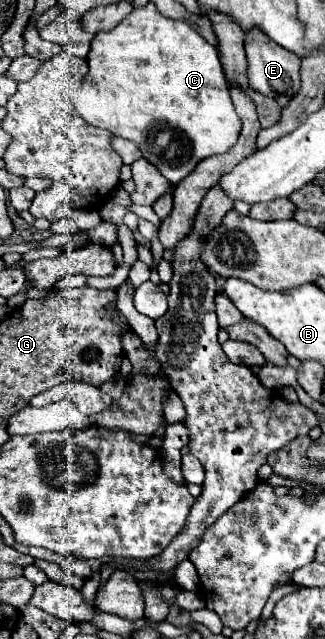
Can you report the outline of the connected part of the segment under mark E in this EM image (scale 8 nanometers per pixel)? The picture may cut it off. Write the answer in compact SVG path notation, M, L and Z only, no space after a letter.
M250 32L246 38L246 56L248 56L248 84L254 92L260 92L266 98L272 98L278 102L280 108L286 108L286 104L298 94L300 88L300 58L294 56L294 52L274 44L270 38L266 38L262 32Z

